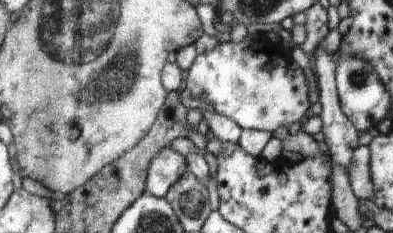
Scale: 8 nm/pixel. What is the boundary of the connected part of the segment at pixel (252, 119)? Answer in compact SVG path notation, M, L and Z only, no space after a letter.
M260 32L248 33L239 43L218 44L211 52L196 56L186 76L187 89L193 98L210 104L217 114L234 120L244 130L272 133L281 127L288 129L292 122L304 118L310 102L303 70L280 48Z

